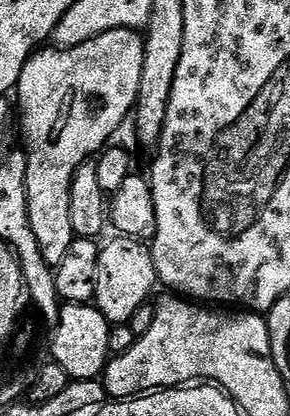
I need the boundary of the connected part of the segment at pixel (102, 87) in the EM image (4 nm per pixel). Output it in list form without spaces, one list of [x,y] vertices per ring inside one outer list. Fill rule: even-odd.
[[[112,29],[75,47],[46,50],[35,51],[24,65],[16,96],[26,114],[23,119],[21,116],[20,123],[26,126],[26,196],[30,224],[46,263],[57,265],[64,261],[64,253],[68,253],[76,238],[70,208],[72,181],[80,165],[91,162],[113,140],[110,138],[121,129],[126,114],[135,110],[146,61],[146,40],[134,29]]]

